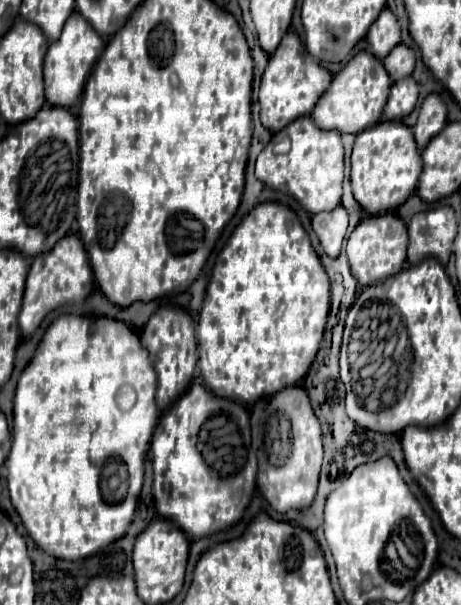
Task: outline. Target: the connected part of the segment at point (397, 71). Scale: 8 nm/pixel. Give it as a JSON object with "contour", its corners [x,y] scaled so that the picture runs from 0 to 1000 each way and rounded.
{"contour":[[[861,74],[835,98],[831,107],[848,127],[848,134],[870,134],[874,127],[887,127],[900,114],[900,88],[879,78],[879,74]]]}

